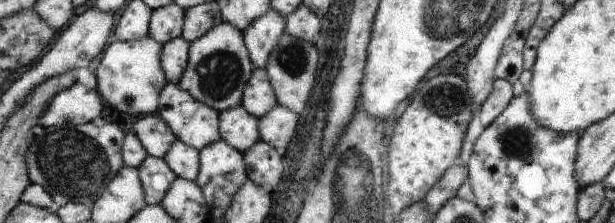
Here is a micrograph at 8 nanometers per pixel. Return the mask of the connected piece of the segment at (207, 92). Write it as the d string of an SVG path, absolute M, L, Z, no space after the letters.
M222 22L208 34L189 43L187 67L177 83L189 92L194 100L218 112L228 111L241 104L244 87L250 80L253 70L244 32L230 23Z

